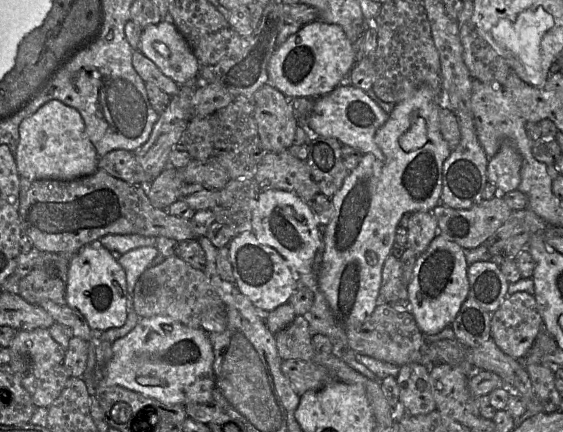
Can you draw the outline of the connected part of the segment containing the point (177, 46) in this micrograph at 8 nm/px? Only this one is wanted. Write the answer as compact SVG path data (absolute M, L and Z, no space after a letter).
M165 20L142 29L138 50L180 86L196 80L202 67L183 35Z

